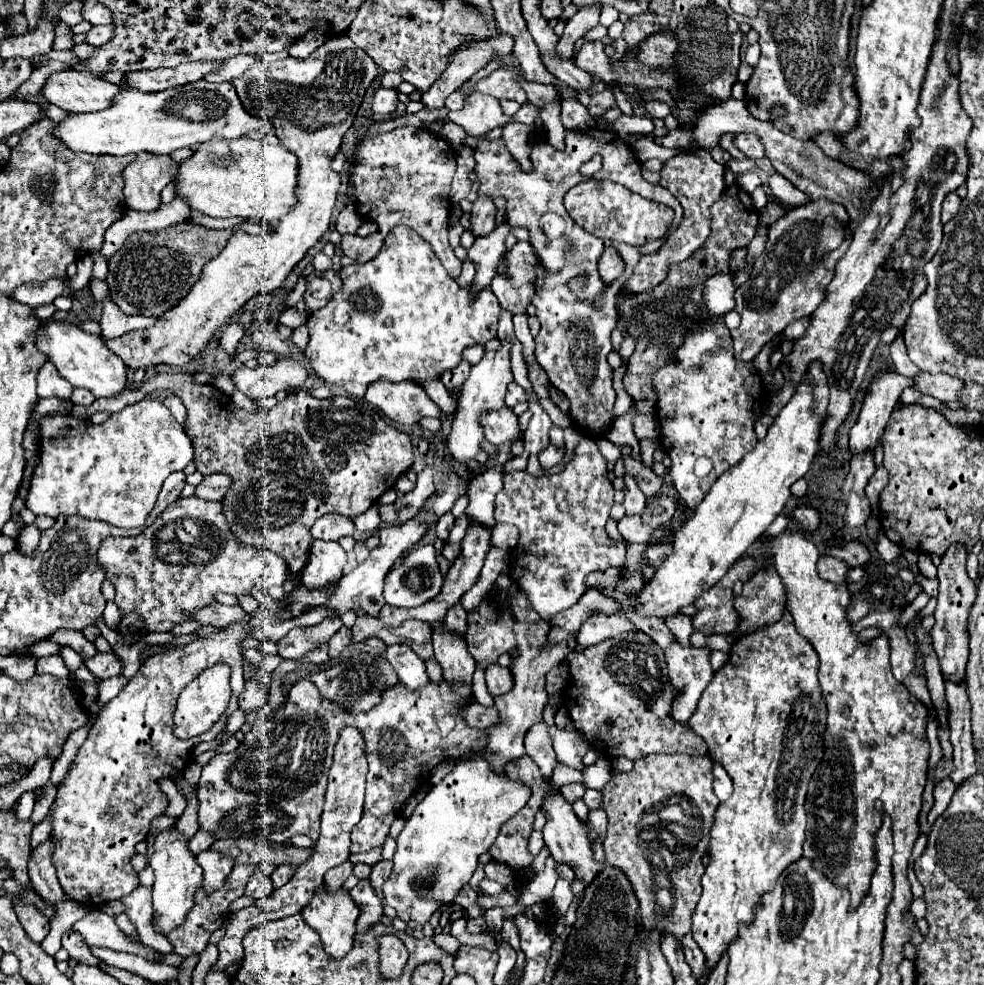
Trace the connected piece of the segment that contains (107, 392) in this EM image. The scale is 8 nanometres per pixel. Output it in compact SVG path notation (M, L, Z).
M51 322L41 326L37 332L37 346L49 356L49 360L53 360L59 374L67 382L71 382L75 388L87 388L95 398L111 398L127 388L129 368L123 364L123 360L113 354L99 336L87 334L75 324Z

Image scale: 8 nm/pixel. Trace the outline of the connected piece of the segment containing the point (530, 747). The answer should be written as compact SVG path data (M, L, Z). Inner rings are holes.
M541 722L539 726L533 726L533 728L527 732L525 750L527 750L527 756L531 756L531 758L535 760L535 764L541 768L541 774L543 774L543 776L551 776L551 774L553 774L557 756L555 756L555 752L553 752L551 736L549 736L547 726L545 726L543 722Z

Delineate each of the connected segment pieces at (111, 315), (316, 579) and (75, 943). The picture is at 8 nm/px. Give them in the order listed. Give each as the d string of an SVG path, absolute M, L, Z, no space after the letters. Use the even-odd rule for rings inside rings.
M107 296L103 302L103 312L101 312L101 338L103 340L111 340L111 338L119 338L123 334L127 334L129 330L139 330L139 328L147 328L159 322L159 318L151 316L127 316L123 314L117 304L111 300L111 296Z
M315 540L307 566L301 570L301 584L309 590L325 590L343 576L347 554L339 542Z
M67 930L63 934L63 940L61 940L63 948L69 952L69 956L73 960L77 960L79 964L89 964L89 966L99 966L103 964L103 960L95 958L95 954L91 952L89 944L83 940L81 934L75 934L75 930Z

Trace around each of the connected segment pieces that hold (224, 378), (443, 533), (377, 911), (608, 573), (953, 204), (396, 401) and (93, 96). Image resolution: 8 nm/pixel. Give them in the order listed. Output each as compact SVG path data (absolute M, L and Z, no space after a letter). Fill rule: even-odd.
M224 374L216 375L213 379L212 385L229 396L232 394L235 388L232 377Z
M445 512L445 514L439 518L439 522L437 522L437 536L439 536L441 540L445 540L445 538L449 536L449 532L451 532L453 524L455 524L455 516L453 516L451 512Z
M369 878L359 880L359 884L349 892L355 904L359 904L359 918L357 918L357 934L363 936L369 932L377 922L383 918L383 902L377 896L375 888L371 886Z
M619 568L595 572L595 574L591 574L591 578L587 578L587 586L599 586L599 590L611 588L611 586L615 586L617 576L619 576Z
M949 192L949 194L945 196L945 200L943 200L943 214L941 214L941 220L943 220L943 222L949 222L949 220L957 214L959 206L961 206L961 198L959 198L955 192Z
M413 380L373 382L367 388L365 400L399 424L415 424L423 416L443 416L443 410L427 396L423 386Z
M63 70L63 72L55 72L47 78L45 86L43 86L43 94L45 98L67 110L67 112L75 112L75 114L87 114L87 112L99 112L99 110L105 110L109 106L113 106L113 98L121 92L119 86L107 82L105 78L101 76L95 76L91 72L77 72L77 70Z

